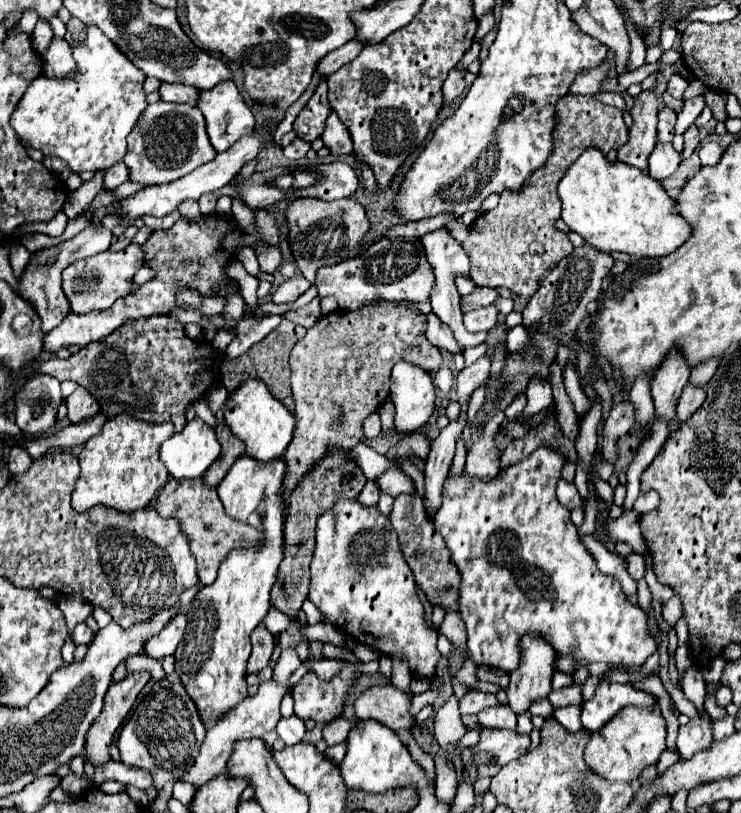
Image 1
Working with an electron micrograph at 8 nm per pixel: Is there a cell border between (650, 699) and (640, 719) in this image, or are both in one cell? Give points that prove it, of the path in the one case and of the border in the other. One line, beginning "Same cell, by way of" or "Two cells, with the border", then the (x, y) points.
Two cells, with the border (591, 733), (601, 730), (602, 726), (609, 724), (612, 718), (615, 718), (628, 706), (649, 711), (656, 710), (657, 708)

